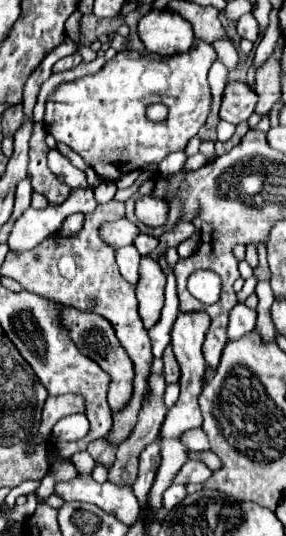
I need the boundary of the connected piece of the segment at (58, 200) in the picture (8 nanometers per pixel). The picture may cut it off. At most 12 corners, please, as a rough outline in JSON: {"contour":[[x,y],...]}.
{"contour":[[34,124],[30,138],[32,188],[50,206],[67,199],[71,188],[46,164],[46,128]]}

